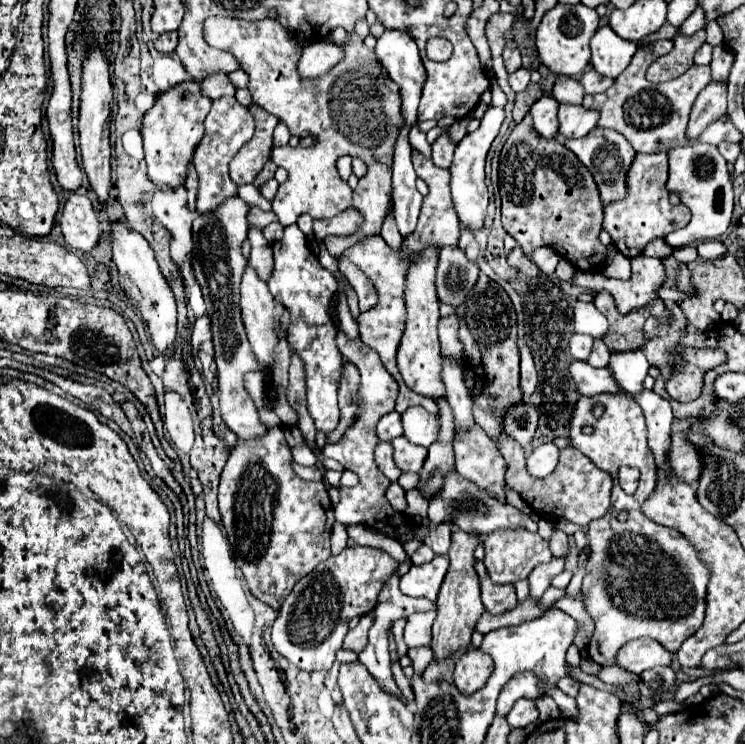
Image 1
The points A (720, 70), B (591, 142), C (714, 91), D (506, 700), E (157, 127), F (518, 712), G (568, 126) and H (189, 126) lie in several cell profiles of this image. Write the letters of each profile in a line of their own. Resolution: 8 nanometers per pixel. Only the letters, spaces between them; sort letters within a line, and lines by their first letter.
A
B
C
D
E H
F
G

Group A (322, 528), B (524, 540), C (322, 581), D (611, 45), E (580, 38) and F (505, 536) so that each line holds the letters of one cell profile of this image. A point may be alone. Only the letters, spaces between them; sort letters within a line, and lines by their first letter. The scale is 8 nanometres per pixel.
A
B F
C
D
E

